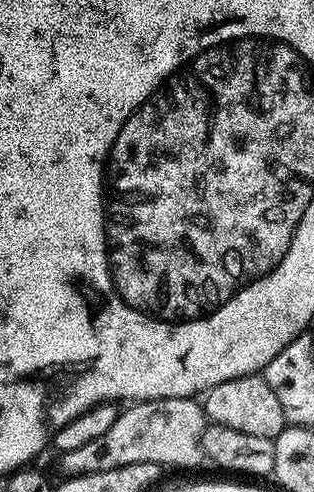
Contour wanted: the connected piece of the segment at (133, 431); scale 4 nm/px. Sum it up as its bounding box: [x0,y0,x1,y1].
[59,398,206,474]

